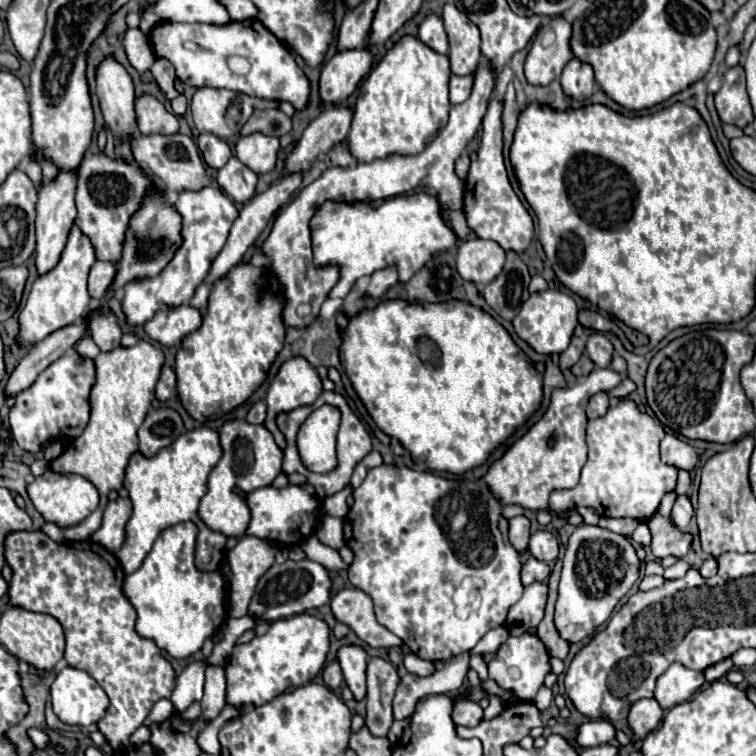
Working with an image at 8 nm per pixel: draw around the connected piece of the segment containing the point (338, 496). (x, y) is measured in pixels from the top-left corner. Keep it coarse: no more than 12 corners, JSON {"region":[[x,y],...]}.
{"region":[[354,488],[344,490],[324,500],[324,512],[336,516],[346,512],[346,498]]}

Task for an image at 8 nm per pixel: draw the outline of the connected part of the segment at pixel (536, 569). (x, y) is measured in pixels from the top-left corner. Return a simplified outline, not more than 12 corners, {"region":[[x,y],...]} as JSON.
{"region":[[534,556],[522,566],[522,584],[544,582],[548,564]]}

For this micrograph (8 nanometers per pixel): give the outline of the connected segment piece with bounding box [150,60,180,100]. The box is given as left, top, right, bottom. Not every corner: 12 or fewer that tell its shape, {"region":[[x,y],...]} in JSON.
{"region":[[156,60],[150,68],[168,100],[180,96],[176,76],[168,60]]}

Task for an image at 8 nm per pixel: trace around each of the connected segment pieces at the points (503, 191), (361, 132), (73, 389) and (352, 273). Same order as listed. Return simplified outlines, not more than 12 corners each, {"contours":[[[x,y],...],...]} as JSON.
{"contours":[[[490,100],[464,214],[478,238],[522,254],[534,222],[502,158],[502,102]],[[402,36],[360,86],[358,162],[420,154],[448,120],[448,56]],[[68,352],[10,408],[18,446],[80,436],[94,362]],[[428,192],[326,202],[314,262],[340,266],[328,294],[390,264],[406,282],[456,244]]]}

